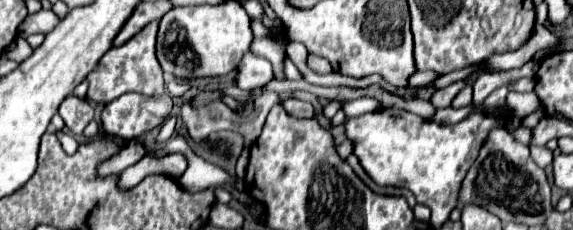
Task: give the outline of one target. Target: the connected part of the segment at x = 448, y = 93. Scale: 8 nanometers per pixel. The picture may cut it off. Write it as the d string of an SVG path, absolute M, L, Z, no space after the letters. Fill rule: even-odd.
M462 80L462 82L456 82L456 84L450 84L448 88L438 90L430 102L432 102L436 108L448 108L448 106L450 106L450 102L454 100L454 96L456 96L464 86L466 86L466 82L464 82L464 80Z

